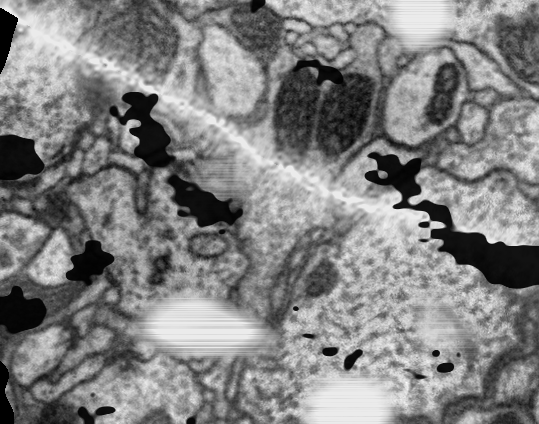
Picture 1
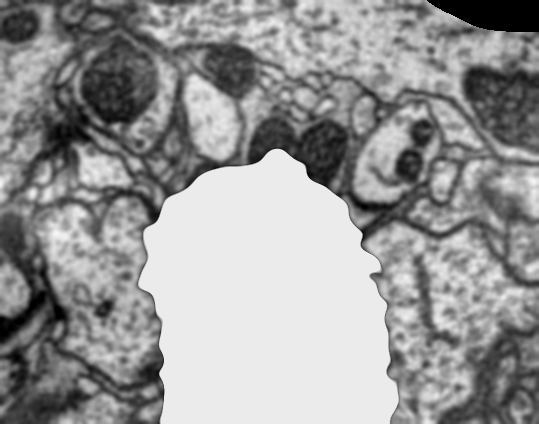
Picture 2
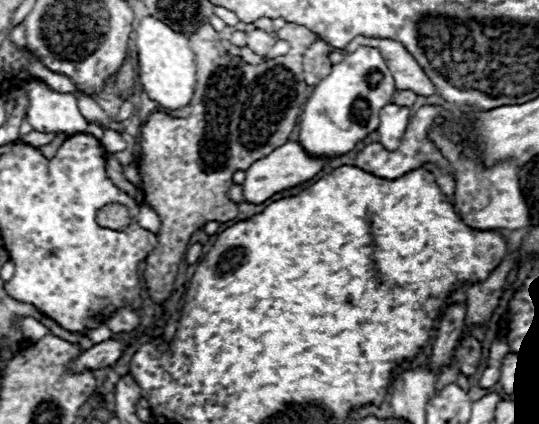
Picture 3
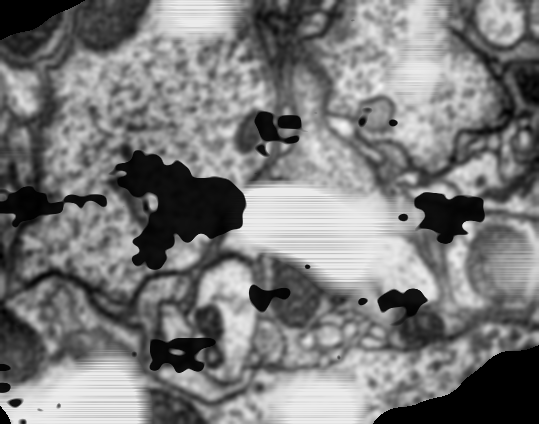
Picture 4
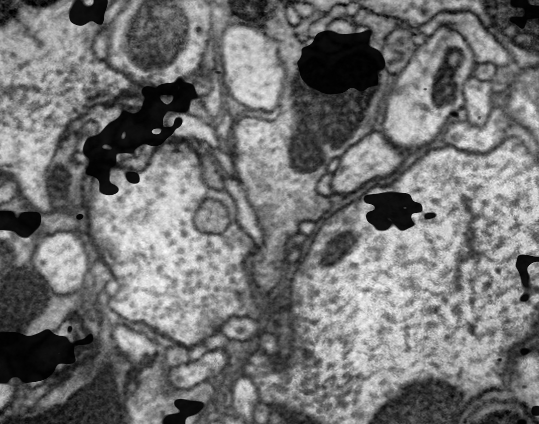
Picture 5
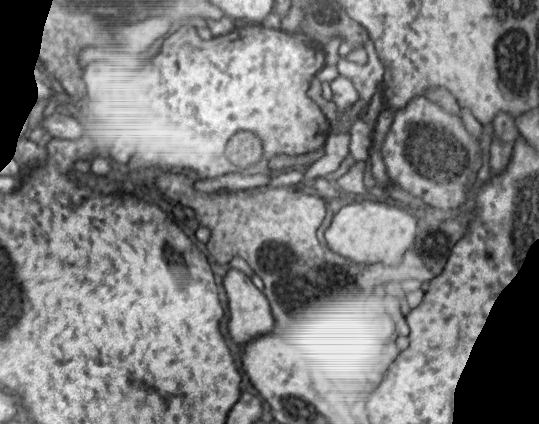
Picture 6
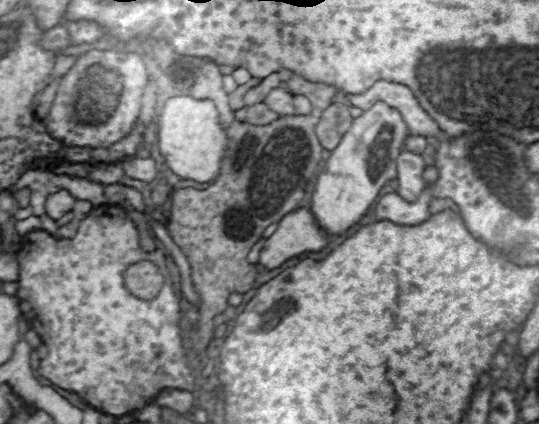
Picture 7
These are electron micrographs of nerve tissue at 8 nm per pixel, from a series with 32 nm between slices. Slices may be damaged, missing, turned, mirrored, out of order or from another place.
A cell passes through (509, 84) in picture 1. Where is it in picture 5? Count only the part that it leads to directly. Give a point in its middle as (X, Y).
(487, 49)

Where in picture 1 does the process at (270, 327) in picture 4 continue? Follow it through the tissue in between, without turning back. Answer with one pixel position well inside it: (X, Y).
(391, 50)

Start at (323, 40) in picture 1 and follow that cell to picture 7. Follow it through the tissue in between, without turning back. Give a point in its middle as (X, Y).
(280, 100)

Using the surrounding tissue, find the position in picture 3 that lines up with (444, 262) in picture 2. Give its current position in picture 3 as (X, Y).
(395, 208)

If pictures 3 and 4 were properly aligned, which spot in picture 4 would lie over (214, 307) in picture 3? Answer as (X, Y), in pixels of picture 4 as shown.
(243, 80)

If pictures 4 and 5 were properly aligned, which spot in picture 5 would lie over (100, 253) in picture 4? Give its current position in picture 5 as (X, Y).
(519, 195)

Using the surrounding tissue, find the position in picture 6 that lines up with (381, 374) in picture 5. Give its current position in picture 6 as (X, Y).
(41, 264)

